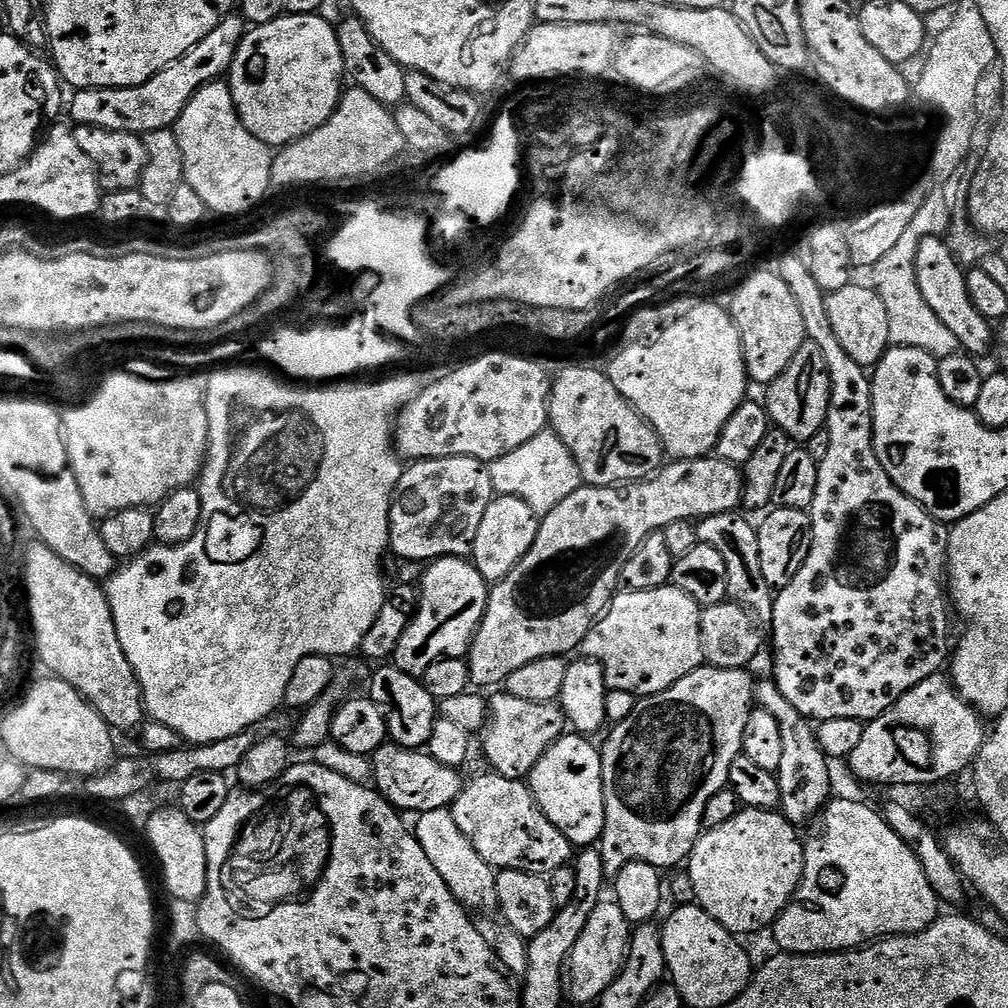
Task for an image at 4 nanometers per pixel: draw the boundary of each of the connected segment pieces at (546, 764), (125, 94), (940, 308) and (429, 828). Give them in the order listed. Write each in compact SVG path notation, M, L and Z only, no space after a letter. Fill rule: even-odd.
M565 734L553 742L550 750L538 758L530 777L532 797L538 802L542 814L562 830L564 837L577 849L591 848L604 835L604 783L602 782L601 749L591 744L591 739L580 734Z
M229 14L222 18L222 22L218 22L218 26L214 26L214 30L210 30L206 38L202 38L202 42L198 42L186 54L182 54L182 58L154 74L154 78L150 78L143 86L82 88L73 91L71 123L133 134L172 128L198 89L231 73L232 63L238 54L238 46L244 40L245 31L246 21L243 15Z
M928 236L918 246L916 258L918 274L918 290L922 290L922 298L926 298L926 306L938 314L938 318L958 338L961 349L969 356L983 358L988 352L988 343L993 343L994 328L987 318L970 302L970 294L966 290L966 272L956 256L947 246L944 238Z
M430 810L419 813L415 817L414 831L422 850L426 850L426 858L434 865L434 870L442 874L442 882L466 908L492 908L498 905L498 890L496 889L497 869L493 868L474 850L470 838L462 830L458 830L458 822L454 822L451 811Z

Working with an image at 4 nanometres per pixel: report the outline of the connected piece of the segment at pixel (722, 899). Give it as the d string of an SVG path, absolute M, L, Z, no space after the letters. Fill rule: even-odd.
M744 808L734 818L730 818L730 822L722 822L722 826L717 828L709 828L696 840L696 845L691 854L688 855L686 861L686 871L690 878L690 882L694 886L694 894L696 895L695 903L706 910L706 914L710 914L710 918L714 918L719 922L726 931L735 934L737 937L745 938L751 932L760 932L764 927L775 925L776 920L780 917L780 911L791 902L792 897L796 894L796 889L800 887L800 880L804 876L804 844L802 836L798 833L797 825L791 824L784 815L779 811L769 810L766 808Z

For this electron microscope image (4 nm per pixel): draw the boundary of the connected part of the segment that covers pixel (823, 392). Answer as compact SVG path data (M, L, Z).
M805 339L804 345L798 350L798 354L794 354L794 358L791 359L790 366L786 366L786 370L782 370L782 374L778 374L778 378L774 378L774 382L767 385L766 392L768 392L768 397L763 397L762 403L768 409L769 421L787 434L793 442L807 442L810 438L814 438L814 434L825 431L828 422L828 407L830 406L830 374L826 370L826 358L822 358L822 350L818 350L818 346L814 346L812 340Z

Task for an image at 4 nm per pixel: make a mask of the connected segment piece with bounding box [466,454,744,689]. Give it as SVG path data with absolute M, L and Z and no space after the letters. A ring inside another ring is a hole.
M712 454L699 456L696 460L673 459L671 462L665 463L656 475L650 476L646 480L633 480L619 486L606 488L582 486L578 490L574 490L574 494L570 494L568 498L562 498L562 502L558 502L558 506L554 506L549 512L543 513L538 536L534 538L534 544L530 546L528 553L520 559L518 564L504 578L499 580L497 584L491 585L488 594L488 605L484 607L484 616L480 620L480 625L474 634L471 646L468 647L468 655L466 657L472 684L477 689L488 688L491 684L500 686L503 685L506 678L510 678L510 674L514 674L514 670L526 666L526 662L534 662L538 658L546 658L547 656L567 657L569 655L568 652L574 651L575 648L577 651L583 645L586 634L592 629L593 624L604 615L608 605L611 604L612 597L620 583L620 571L628 560L628 556L634 554L634 550L638 550L638 546L642 546L642 542L646 542L648 535L670 526L670 522L682 522L683 520L696 522L706 516L737 511L741 507L743 499L744 477L741 469L737 465L721 460Z

